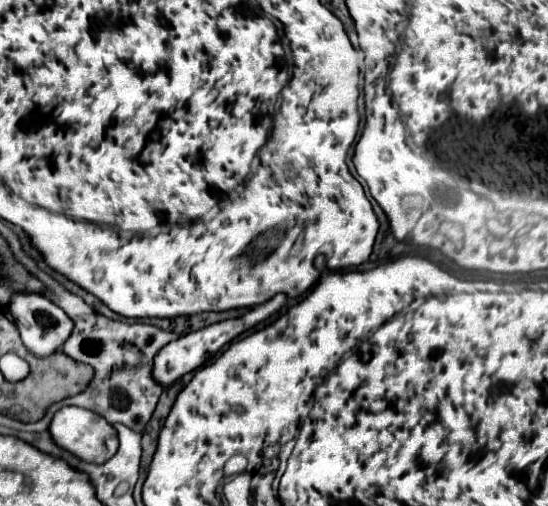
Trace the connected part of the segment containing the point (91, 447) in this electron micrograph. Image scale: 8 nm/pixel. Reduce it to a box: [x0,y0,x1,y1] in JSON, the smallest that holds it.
[50,406,118,464]

